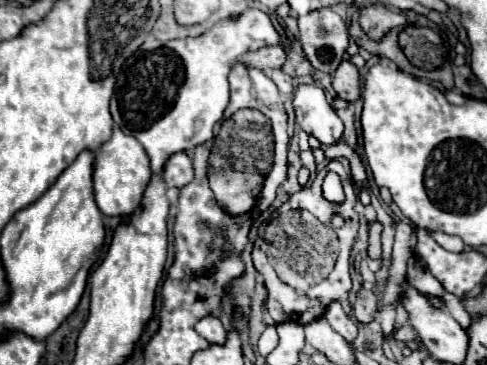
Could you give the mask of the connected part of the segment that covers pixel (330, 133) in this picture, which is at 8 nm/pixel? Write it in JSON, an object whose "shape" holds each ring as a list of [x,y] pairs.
{"shape":[[[300,84],[292,100],[298,126],[320,140],[324,146],[332,146],[342,138],[344,124],[328,104],[326,94],[316,84]]]}

